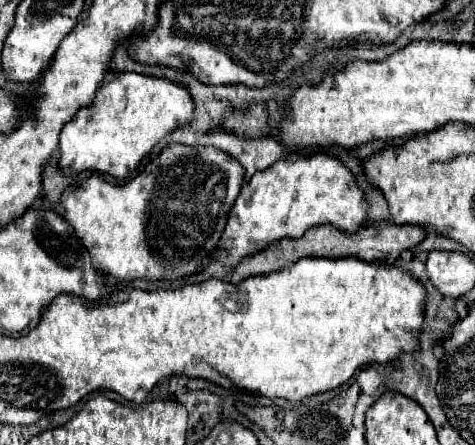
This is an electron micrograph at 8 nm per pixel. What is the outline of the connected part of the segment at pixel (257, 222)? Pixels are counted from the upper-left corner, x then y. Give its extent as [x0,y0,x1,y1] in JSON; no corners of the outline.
[216,153,368,267]

